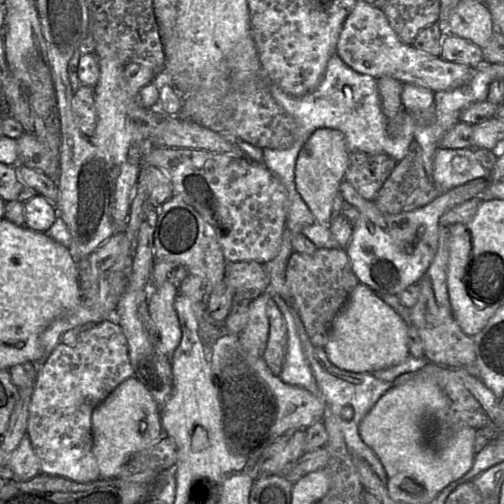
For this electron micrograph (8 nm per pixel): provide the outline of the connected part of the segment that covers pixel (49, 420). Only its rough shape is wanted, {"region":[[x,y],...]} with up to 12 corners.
{"region":[[117,322],[67,332],[37,370],[40,473],[100,479],[92,412],[133,377]]}

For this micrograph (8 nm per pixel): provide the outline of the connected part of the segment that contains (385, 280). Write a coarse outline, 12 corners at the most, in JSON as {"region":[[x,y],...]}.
{"region":[[347,181],[360,214],[345,249],[359,283],[398,296],[435,257],[439,196],[386,214]]}

